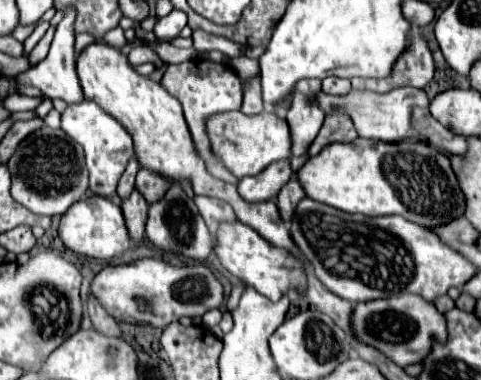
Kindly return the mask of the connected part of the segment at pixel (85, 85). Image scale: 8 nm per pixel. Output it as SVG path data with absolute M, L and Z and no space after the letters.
M100 41L88 45L78 55L76 67L78 67L80 85L84 89L84 97L88 101L94 101L98 107L102 107L108 115L112 115L118 123L122 123L122 127L126 127L126 131L132 135L134 157L140 167L154 171L172 183L180 183L182 179L190 181L196 195L218 197L230 203L238 219L250 225L254 231L258 231L266 241L284 247L292 253L298 253L294 241L290 239L290 231L284 225L284 221L280 221L278 207L272 199L260 203L248 203L240 197L236 185L228 185L206 171L206 165L198 155L188 125L184 121L182 105L160 83L154 83L150 77L138 75L128 63L126 55Z

